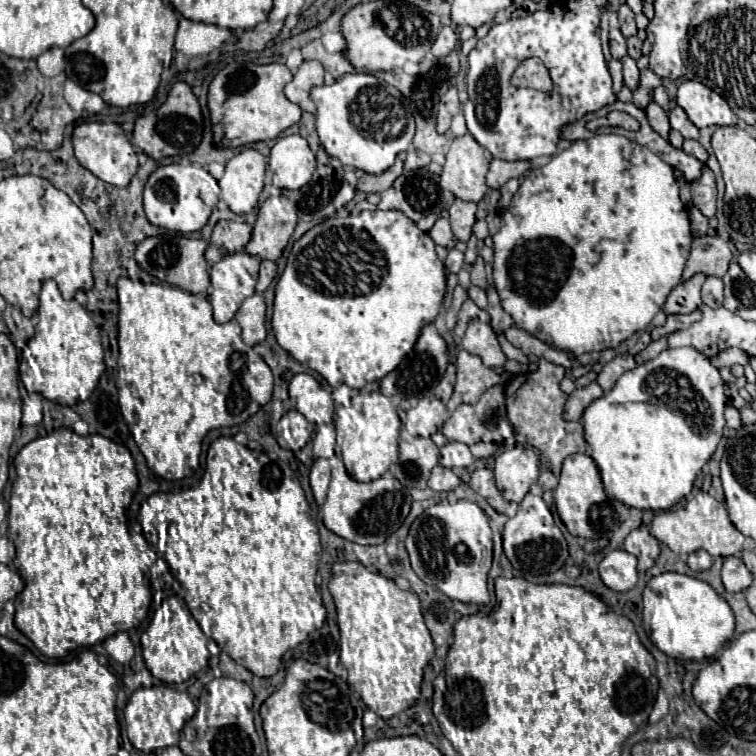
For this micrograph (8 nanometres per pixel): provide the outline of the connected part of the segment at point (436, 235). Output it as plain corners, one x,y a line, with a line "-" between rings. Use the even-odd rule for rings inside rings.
437,218
435,226
431,228
431,238
435,244
441,244
445,248
453,248
457,244
457,238
453,236
451,228
449,228
449,220
447,218

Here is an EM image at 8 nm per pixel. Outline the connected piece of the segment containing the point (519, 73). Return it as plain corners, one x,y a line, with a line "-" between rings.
527,58
515,70
515,74
511,78
511,84
533,88
533,90
543,90
543,92
551,92
551,88
553,88
549,72
539,58

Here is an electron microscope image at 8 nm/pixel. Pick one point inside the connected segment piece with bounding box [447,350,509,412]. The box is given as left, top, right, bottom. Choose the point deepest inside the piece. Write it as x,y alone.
473,377

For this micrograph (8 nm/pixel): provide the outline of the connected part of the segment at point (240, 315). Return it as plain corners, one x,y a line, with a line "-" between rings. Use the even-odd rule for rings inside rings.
249,296
237,310
235,320
241,326
241,338
247,346
261,344
265,340
265,302
263,296

